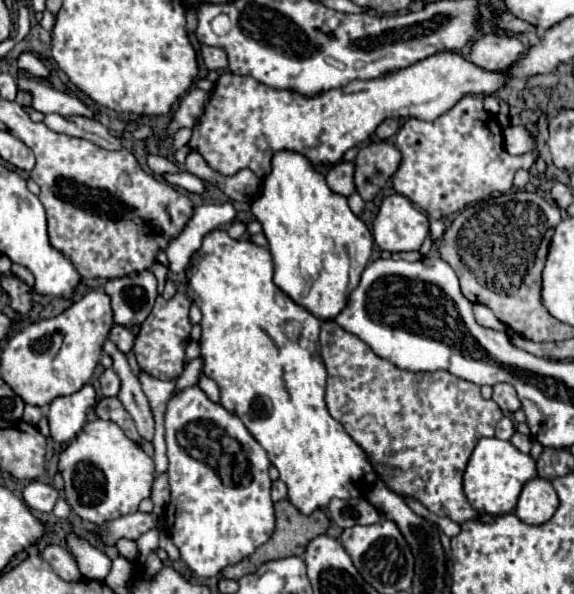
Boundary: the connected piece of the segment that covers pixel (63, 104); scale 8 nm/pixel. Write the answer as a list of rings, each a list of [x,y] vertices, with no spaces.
[[[21,70],[19,78],[17,78],[17,84],[21,90],[27,90],[31,94],[31,106],[43,114],[63,114],[63,116],[69,116],[69,114],[79,114],[79,116],[85,116],[85,118],[95,118],[95,114],[77,98],[69,96],[69,94],[63,94],[51,86],[45,86],[41,80],[37,80],[31,72],[27,70]]]

